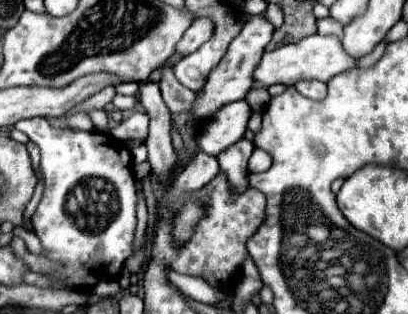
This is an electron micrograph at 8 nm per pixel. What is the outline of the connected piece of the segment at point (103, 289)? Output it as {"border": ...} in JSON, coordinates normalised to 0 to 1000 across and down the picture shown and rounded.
{"border":[[[248,892],[233,904],[228,936],[243,949],[262,949],[262,943],[282,943],[297,924],[297,911],[287,904],[287,892]]]}

